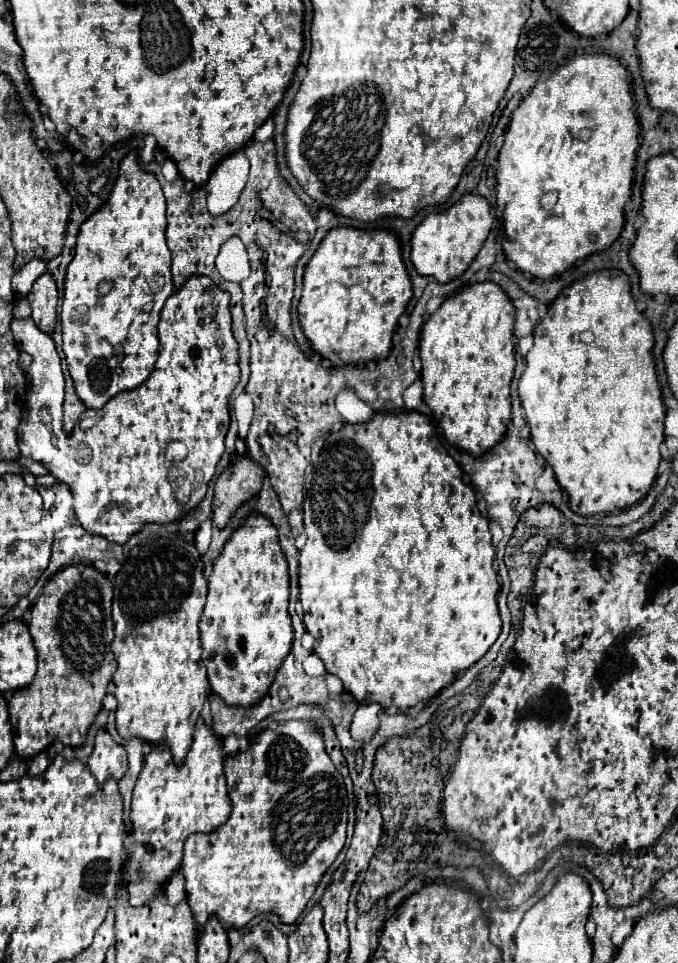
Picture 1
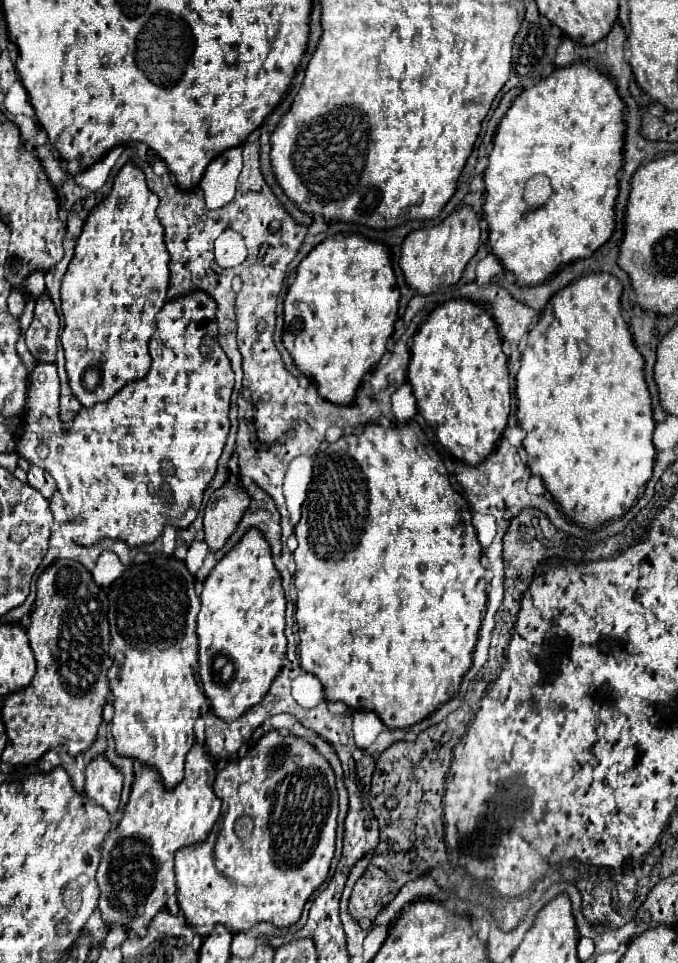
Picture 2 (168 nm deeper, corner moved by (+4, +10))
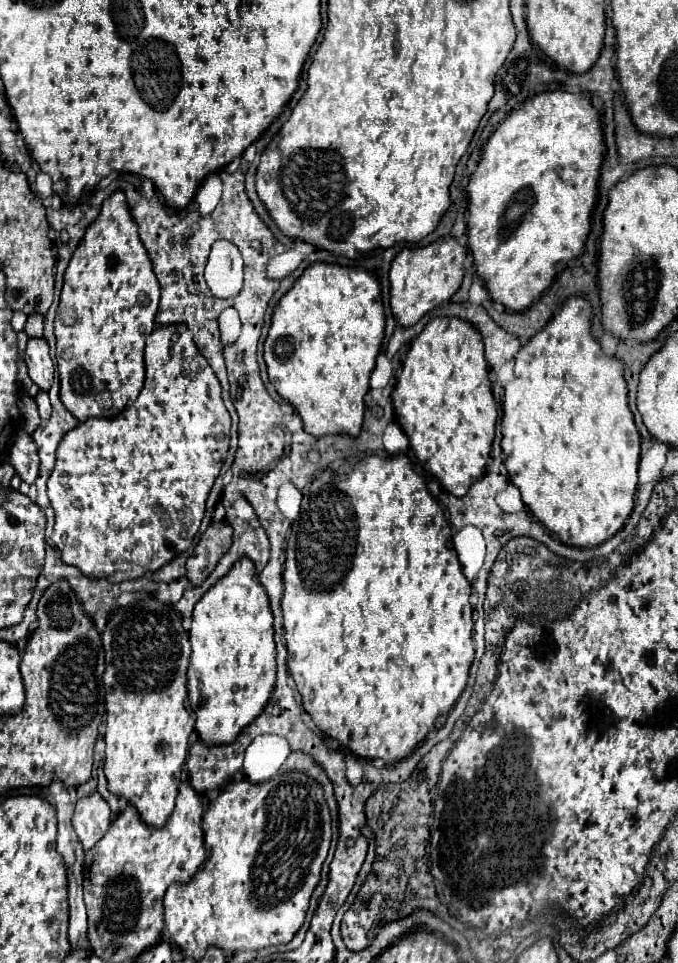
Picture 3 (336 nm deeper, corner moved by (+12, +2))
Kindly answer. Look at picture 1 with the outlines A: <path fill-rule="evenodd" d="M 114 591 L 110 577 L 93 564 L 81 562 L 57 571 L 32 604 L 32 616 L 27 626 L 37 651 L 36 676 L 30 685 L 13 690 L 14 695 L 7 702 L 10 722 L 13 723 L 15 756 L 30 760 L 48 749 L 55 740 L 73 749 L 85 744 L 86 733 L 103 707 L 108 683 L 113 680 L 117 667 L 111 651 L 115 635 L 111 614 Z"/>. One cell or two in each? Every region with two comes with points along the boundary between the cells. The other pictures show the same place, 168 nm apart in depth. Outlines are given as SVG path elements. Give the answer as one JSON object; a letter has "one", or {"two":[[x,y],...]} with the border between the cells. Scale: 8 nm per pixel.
{"A":"one"}

